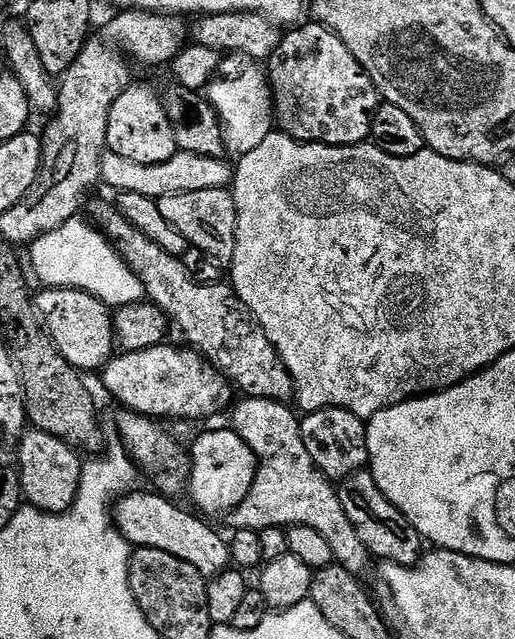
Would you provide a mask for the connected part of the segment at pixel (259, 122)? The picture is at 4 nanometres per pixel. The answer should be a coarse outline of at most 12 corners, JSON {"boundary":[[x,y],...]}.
{"boundary":[[259,67],[219,77],[207,99],[227,151],[252,152],[274,132],[269,79]]}

